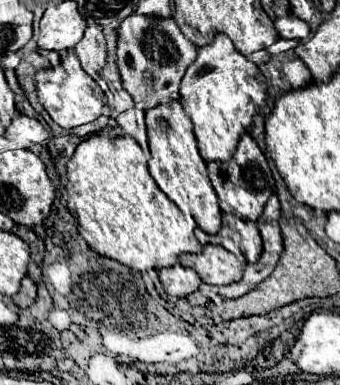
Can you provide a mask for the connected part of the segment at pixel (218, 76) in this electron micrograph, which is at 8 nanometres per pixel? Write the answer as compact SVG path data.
M218 33L216 39L198 47L196 61L186 69L180 81L180 103L194 125L200 155L206 163L230 161L240 135L252 125L252 119L266 99L266 79L260 69L236 51L232 39Z

